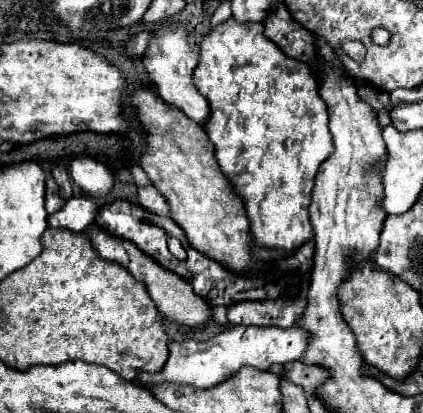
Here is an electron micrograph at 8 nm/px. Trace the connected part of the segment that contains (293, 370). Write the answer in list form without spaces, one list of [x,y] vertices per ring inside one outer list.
[[[286,363],[286,379],[292,383],[298,383],[308,395],[314,393],[314,389],[328,377],[328,373],[322,367],[316,365],[306,365],[306,363]]]

